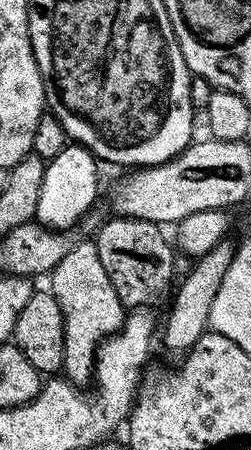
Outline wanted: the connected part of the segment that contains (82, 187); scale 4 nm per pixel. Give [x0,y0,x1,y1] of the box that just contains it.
[35,144,97,230]

